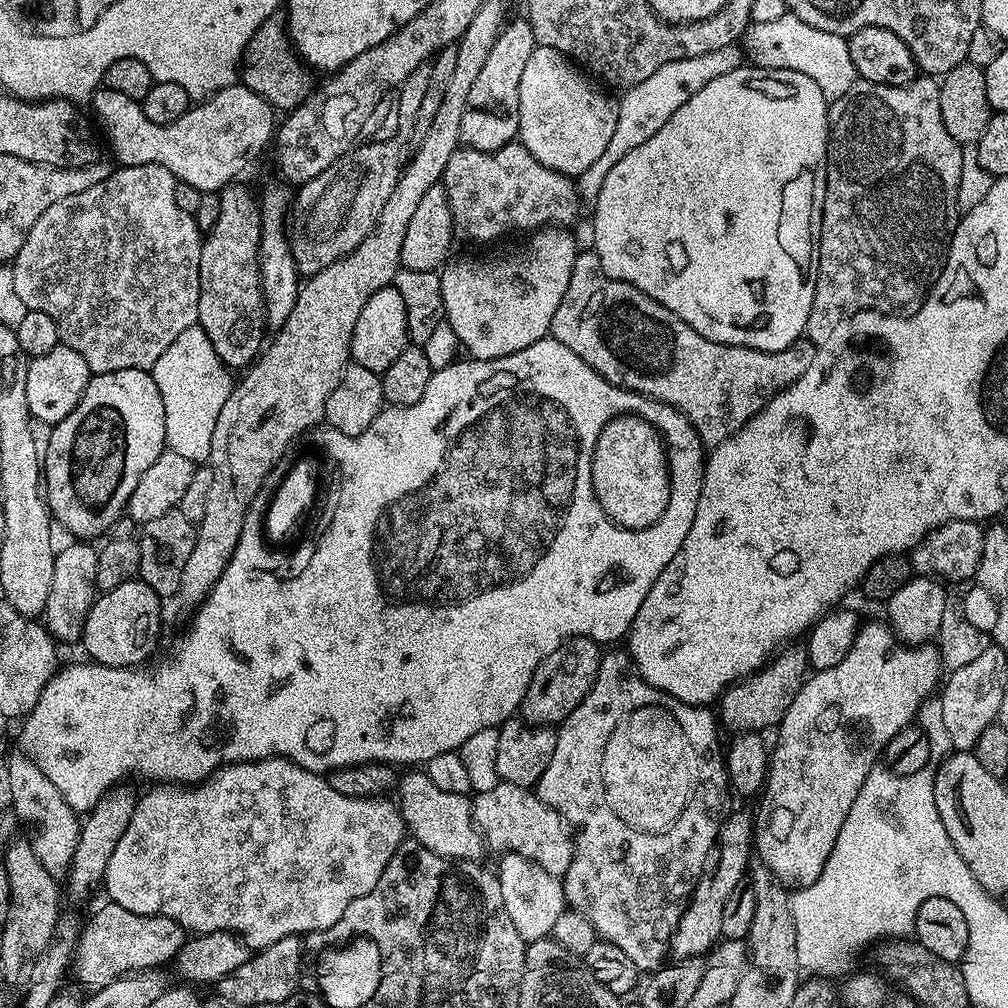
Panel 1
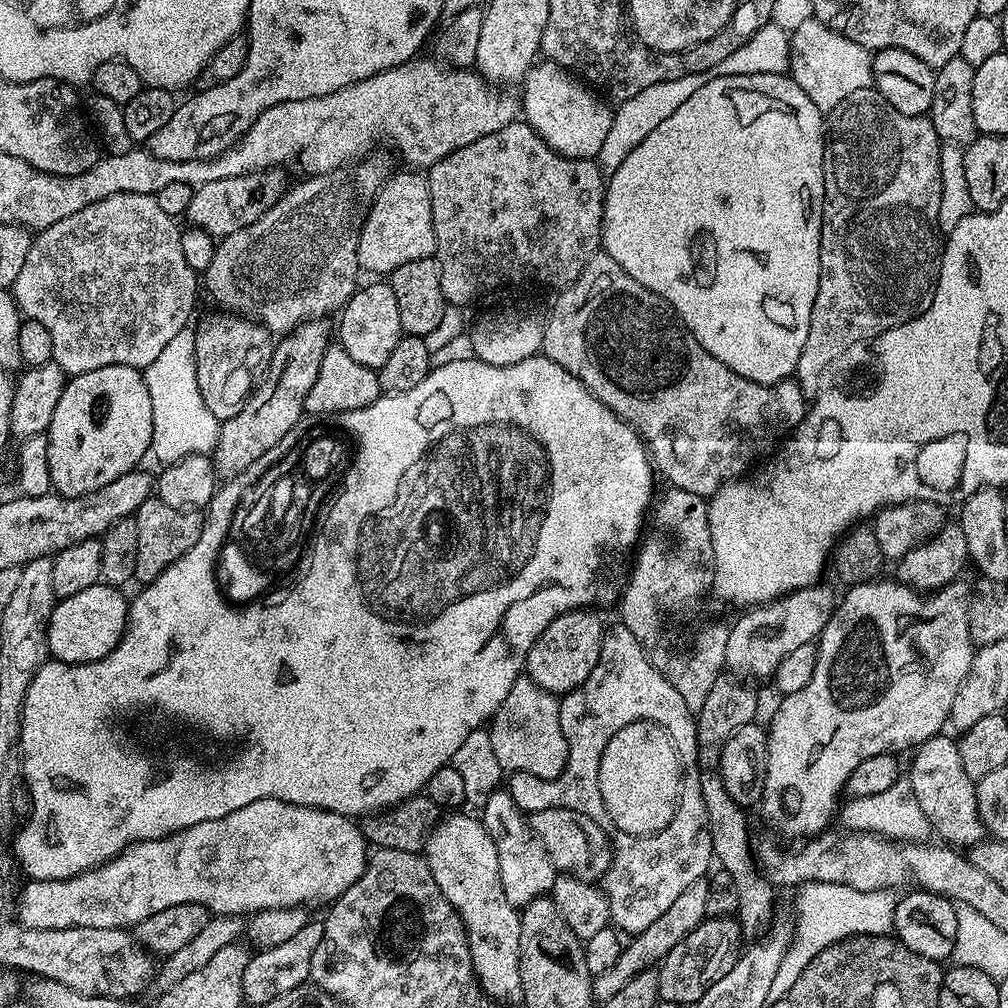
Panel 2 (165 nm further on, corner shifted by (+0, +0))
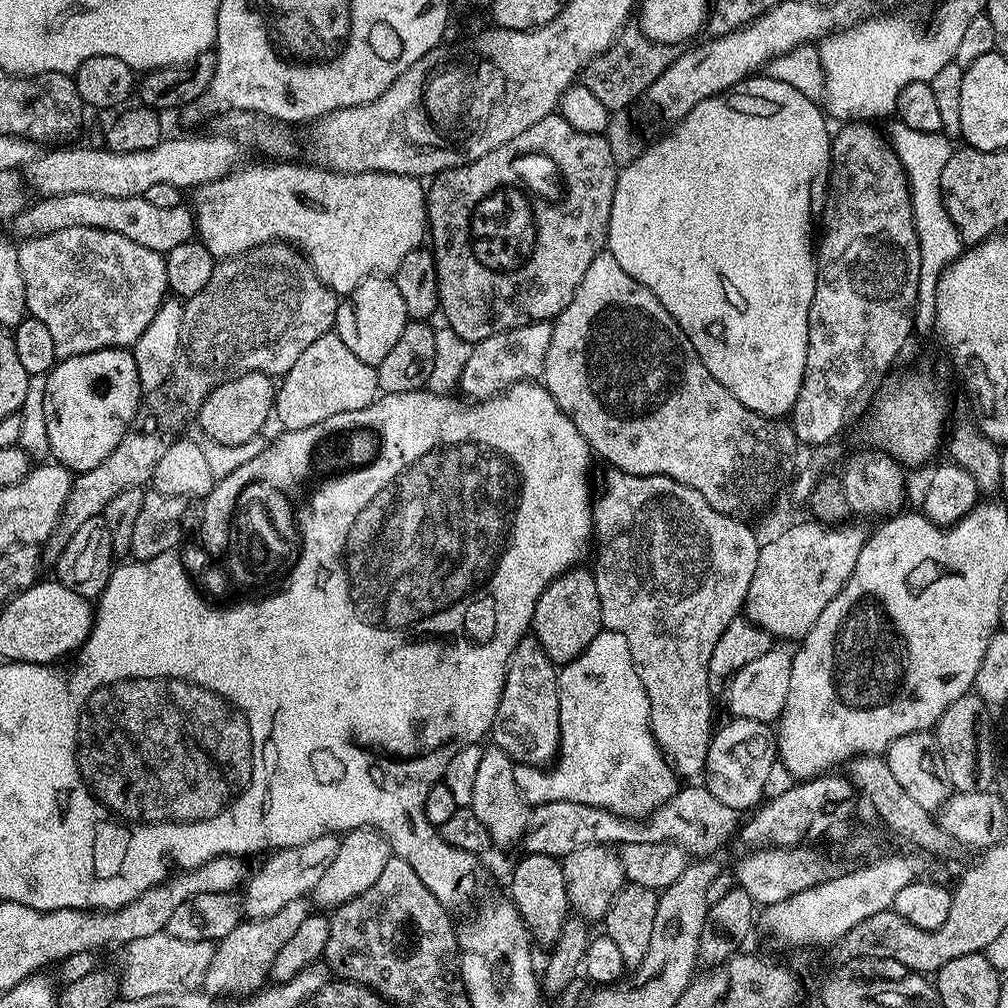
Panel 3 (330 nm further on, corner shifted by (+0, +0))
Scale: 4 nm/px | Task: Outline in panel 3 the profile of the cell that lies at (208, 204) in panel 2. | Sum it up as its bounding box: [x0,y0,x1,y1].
[10,194,196,254]

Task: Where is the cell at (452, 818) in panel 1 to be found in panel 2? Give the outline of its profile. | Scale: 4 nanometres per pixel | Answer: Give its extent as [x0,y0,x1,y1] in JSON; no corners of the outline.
[422,810,524,1004]

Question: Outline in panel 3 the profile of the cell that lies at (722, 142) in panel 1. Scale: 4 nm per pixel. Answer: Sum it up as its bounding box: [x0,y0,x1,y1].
[606,74,832,418]

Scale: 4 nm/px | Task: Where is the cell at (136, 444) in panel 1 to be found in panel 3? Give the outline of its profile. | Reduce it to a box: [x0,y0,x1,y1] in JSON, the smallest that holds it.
[45,348,142,474]

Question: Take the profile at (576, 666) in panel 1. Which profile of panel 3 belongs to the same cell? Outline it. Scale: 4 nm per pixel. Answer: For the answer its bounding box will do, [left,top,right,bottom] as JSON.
[531,566,602,666]

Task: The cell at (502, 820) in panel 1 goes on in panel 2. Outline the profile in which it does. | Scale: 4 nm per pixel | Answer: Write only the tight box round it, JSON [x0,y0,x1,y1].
[527,808,612,882]

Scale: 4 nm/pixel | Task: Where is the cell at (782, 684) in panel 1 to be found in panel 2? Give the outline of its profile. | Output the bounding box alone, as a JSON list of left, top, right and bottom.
[724,583,838,678]

